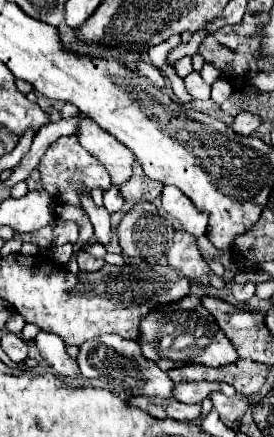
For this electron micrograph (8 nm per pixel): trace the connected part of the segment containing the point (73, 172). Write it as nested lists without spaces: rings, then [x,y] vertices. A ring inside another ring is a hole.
[[[64,136],[58,138],[42,156],[40,164],[38,164],[42,182],[44,182],[44,190],[56,198],[56,202],[60,204],[74,204],[78,206],[78,194],[80,194],[80,186],[86,186],[86,192],[90,192],[94,186],[100,186],[102,190],[110,188],[110,176],[106,172],[106,168],[94,158],[90,156],[80,142],[76,140],[76,136]]]

